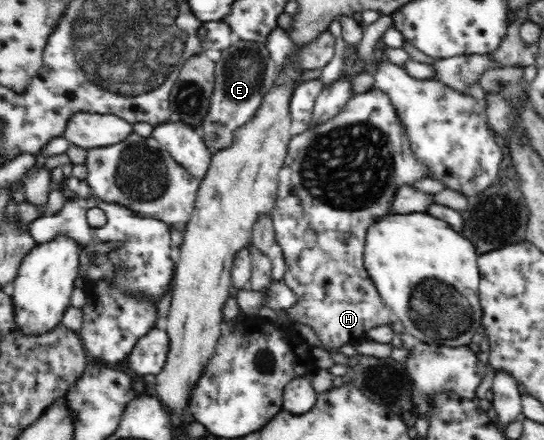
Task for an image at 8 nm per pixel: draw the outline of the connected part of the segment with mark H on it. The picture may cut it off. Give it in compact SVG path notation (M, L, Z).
M373 88L361 94L353 94L335 118L327 120L325 124L317 124L315 127L309 127L305 132L295 136L289 142L285 162L278 172L278 195L270 217L273 228L275 229L276 247L282 251L283 257L285 257L285 265L287 265L283 282L297 295L297 304L295 304L294 307L287 308L285 312L289 314L293 322L301 322L301 324L311 326L319 337L321 348L326 349L328 352L338 351L338 349L341 348L341 346L345 346L345 344L361 342L361 337L365 336L368 330L397 322L397 316L395 316L395 313L390 312L389 308L386 308L385 302L379 297L379 291L377 287L374 286L365 268L365 261L363 261L365 236L367 236L367 230L369 230L369 226L371 226L373 222L381 217L387 216L387 214L393 213L391 212L391 204L393 204L395 190L399 190L401 186L411 187L413 182L423 180L423 178L429 178L429 176L431 176L429 167L427 167L425 163L415 160L413 156L413 151L410 149L409 138L406 137L406 131L402 128L401 122L399 122L395 106L389 101L387 93L377 88Z

